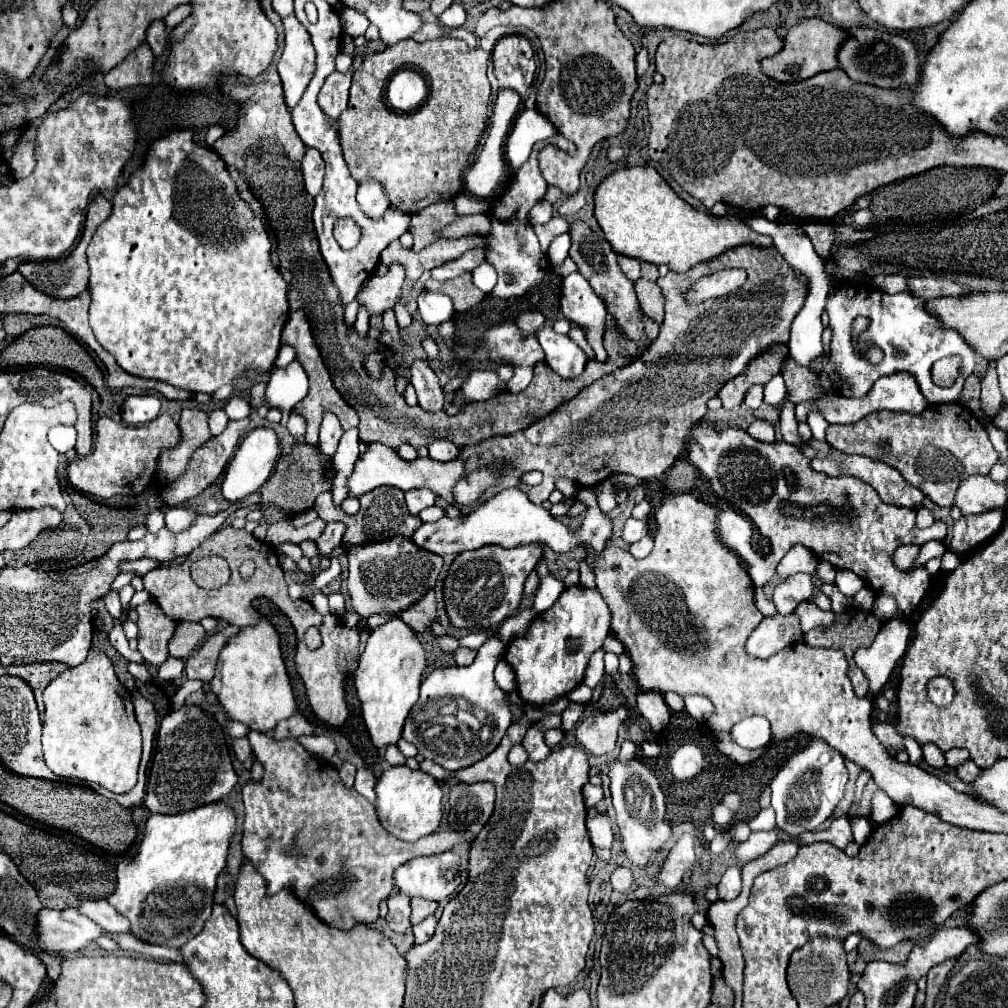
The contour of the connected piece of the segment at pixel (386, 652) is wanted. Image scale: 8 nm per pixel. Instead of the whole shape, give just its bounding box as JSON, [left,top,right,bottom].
[355,616,425,746]

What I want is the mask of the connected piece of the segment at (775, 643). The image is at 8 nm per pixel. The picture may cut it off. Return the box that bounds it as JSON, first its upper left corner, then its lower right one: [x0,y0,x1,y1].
[747,612,801,658]

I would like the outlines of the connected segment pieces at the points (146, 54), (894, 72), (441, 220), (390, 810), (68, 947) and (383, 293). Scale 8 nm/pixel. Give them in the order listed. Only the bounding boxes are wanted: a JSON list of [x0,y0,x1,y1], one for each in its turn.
[[105,42,153,90],[839,26,919,88],[411,200,457,250],[375,766,443,842],[39,908,105,954],[357,264,405,314]]

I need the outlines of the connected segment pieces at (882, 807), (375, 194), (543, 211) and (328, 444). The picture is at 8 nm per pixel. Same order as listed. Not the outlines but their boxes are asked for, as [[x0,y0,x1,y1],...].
[[871,792,895,824],[357,180,389,218],[529,200,553,224],[317,414,343,456]]

